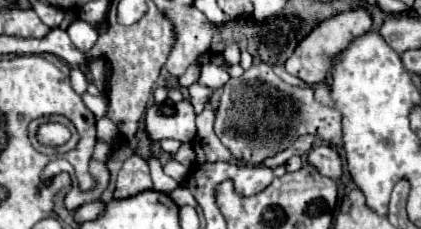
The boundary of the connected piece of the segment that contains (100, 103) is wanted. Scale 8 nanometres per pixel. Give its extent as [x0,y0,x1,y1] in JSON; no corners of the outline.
[82,93,108,121]

